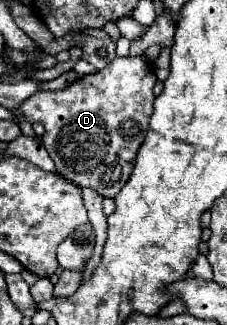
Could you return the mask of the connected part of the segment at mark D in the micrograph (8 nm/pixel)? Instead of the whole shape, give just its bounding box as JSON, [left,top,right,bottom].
[21,57,157,199]

